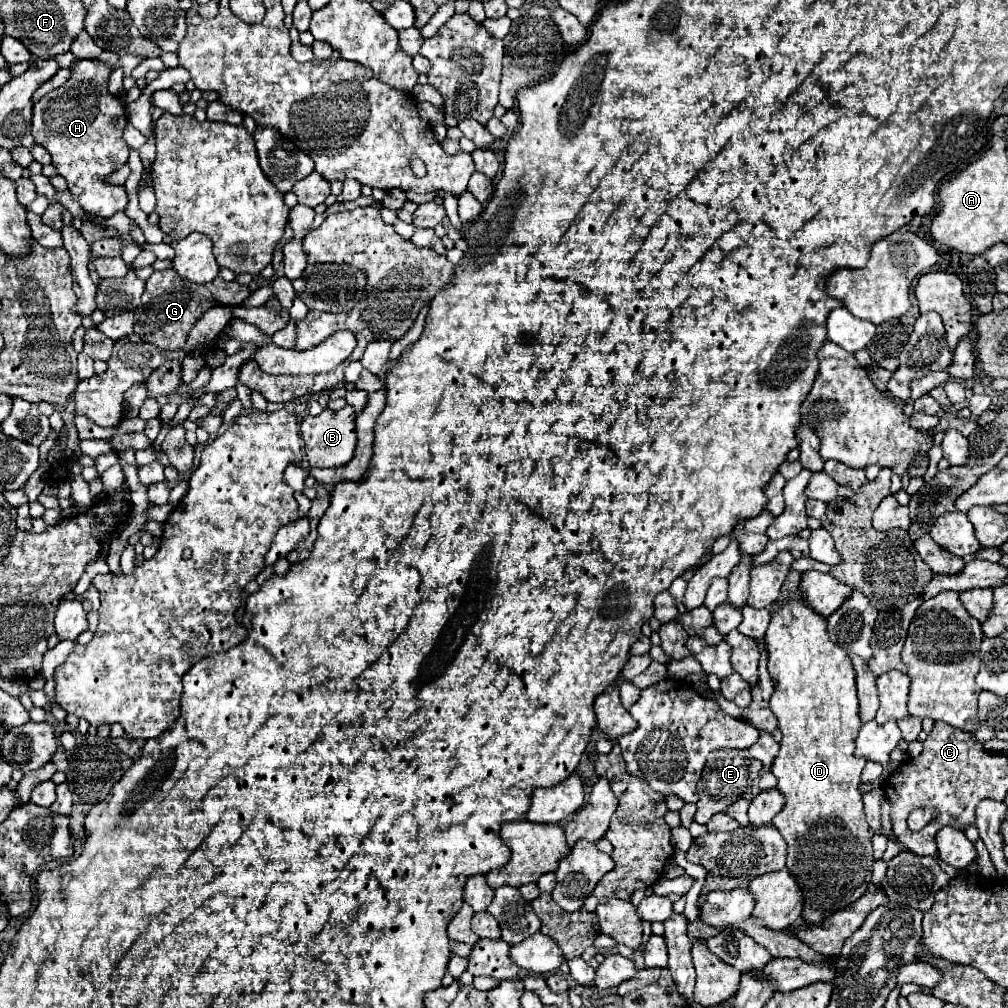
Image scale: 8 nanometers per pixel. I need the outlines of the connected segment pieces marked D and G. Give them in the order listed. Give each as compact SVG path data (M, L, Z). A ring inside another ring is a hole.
M798 589L790 595L788 603L772 615L764 641L768 649L768 671L774 681L770 707L782 731L782 743L776 759L772 761L772 773L778 779L778 791L786 797L786 805L776 819L772 819L772 825L776 825L788 843L786 869L796 879L804 895L800 917L806 925L820 925L828 915L856 903L856 899L864 895L874 863L870 827L864 819L862 793L858 789L866 761L854 757L854 735L862 725L858 717L854 669L848 653L830 641L826 619L800 601Z
M174 269L166 271L154 271L150 279L146 281L146 291L142 295L140 307L136 307L136 333L156 347L164 351L180 349L184 345L184 339L188 331L194 327L196 319L202 317L202 313L214 305L228 305L234 307L242 303L246 297L250 297L250 289L246 285L240 285L236 281L224 281L216 277L212 283L196 285L180 279Z

